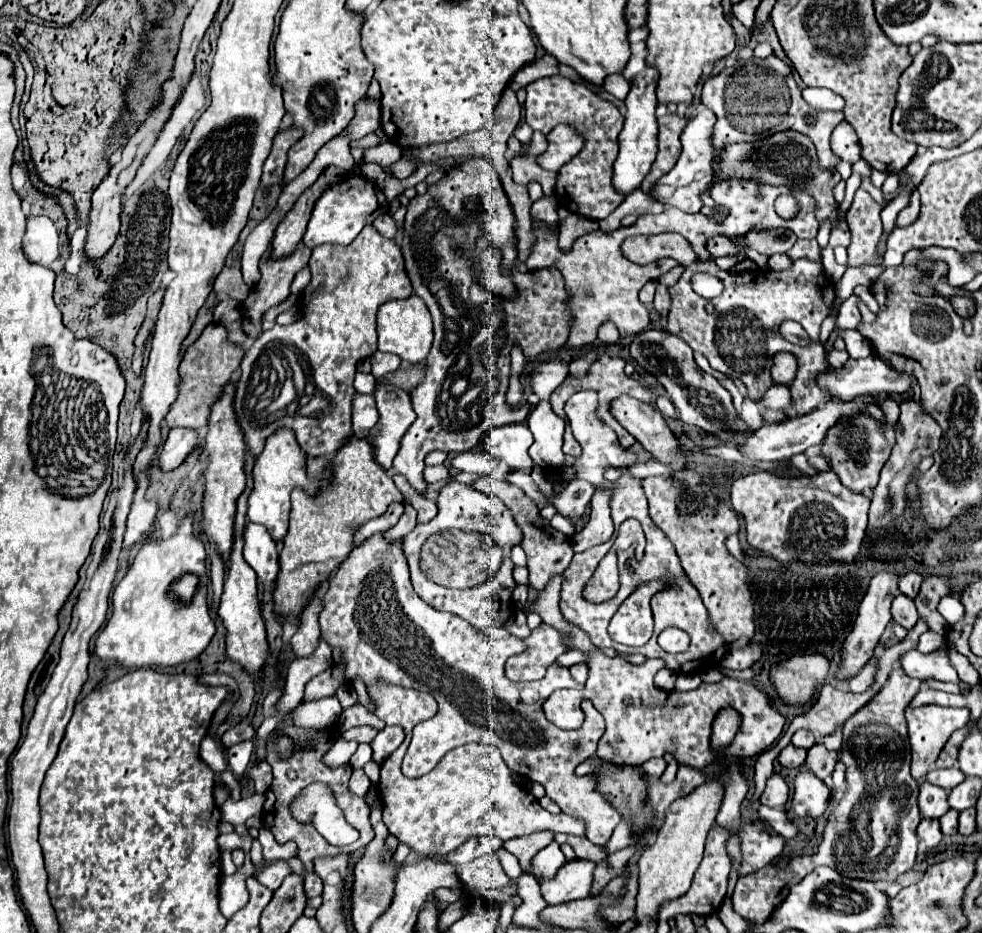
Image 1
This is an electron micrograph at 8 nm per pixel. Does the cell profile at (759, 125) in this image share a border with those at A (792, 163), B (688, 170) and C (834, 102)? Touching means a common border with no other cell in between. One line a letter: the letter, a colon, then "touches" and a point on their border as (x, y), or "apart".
A: touches (774, 134)
B: touches (711, 136)
C: touches (814, 107)

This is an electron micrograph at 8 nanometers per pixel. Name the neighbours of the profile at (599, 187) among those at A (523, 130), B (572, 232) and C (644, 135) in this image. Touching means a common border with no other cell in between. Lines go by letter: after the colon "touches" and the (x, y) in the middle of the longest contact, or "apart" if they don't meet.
A: touches (530, 126)
B: touches (584, 216)
C: touches (616, 159)

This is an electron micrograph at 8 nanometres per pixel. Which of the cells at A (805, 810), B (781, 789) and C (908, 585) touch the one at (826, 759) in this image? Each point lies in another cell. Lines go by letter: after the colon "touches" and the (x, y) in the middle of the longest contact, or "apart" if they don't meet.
A: touches (813, 773)
B: apart
C: apart

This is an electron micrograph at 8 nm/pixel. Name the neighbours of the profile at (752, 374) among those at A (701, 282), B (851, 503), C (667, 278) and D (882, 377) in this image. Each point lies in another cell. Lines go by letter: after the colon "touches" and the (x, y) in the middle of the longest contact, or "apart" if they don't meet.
A: touches (710, 274)
B: apart
C: touches (680, 276)
D: touches (821, 385)

